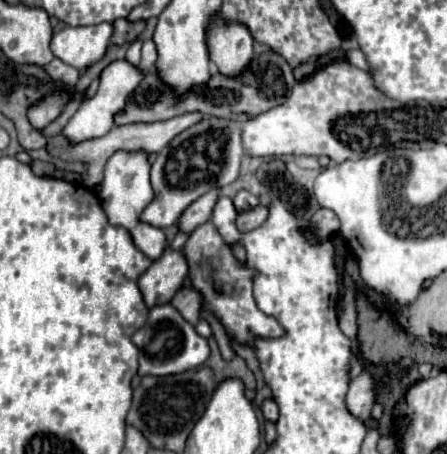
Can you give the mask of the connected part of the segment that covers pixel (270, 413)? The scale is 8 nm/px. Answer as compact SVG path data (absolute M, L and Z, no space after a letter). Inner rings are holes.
M265 400L261 406L261 412L263 412L263 418L269 422L275 422L279 418L279 410L277 410L277 404L273 400Z

